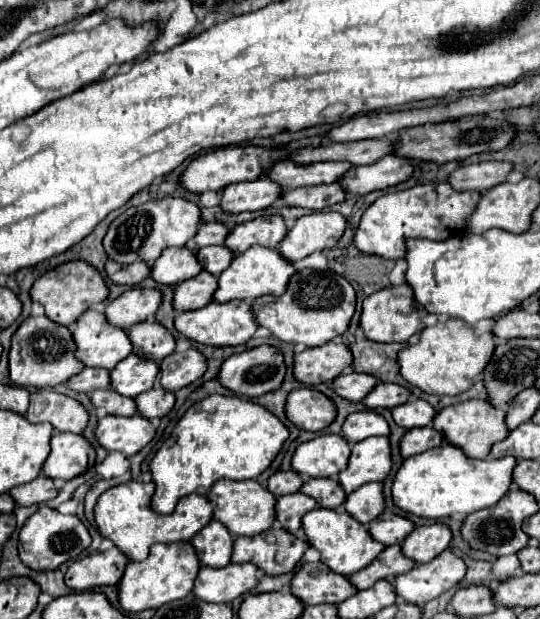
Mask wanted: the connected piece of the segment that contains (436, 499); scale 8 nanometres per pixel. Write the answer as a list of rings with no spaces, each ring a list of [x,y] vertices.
[[[443,442],[443,446],[407,458],[403,462],[393,482],[393,502],[401,510],[421,518],[437,520],[451,514],[467,516],[477,510],[491,508],[509,492],[515,464],[517,460],[513,456],[505,456],[499,460],[469,458],[461,448]]]

